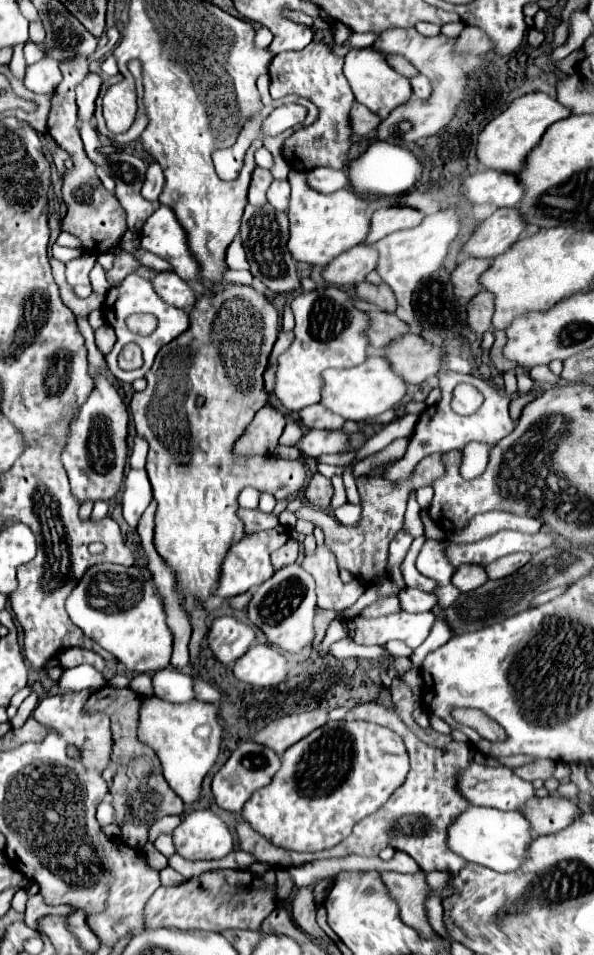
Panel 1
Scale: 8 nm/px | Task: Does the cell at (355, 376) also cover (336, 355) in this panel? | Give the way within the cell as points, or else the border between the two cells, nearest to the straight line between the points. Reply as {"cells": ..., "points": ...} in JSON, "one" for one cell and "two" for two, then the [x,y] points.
{"cells":"two","points":[[320,402],[324,371],[329,370],[329,368],[347,369],[357,367],[369,355]]}

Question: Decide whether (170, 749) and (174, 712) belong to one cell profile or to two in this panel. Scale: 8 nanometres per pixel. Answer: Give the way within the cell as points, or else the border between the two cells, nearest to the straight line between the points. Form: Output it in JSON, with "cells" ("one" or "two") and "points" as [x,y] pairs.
{"cells":"one","points":[[186,722]]}

